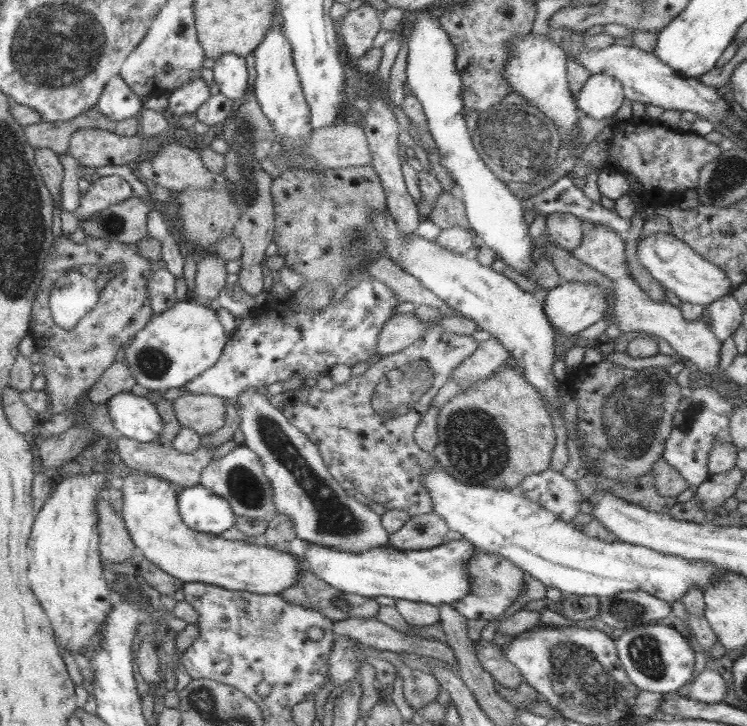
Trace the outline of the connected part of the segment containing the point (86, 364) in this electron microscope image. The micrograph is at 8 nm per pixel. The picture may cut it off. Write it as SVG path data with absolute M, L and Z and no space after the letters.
M63 235L54 239L42 265L41 290L36 292L32 304L31 317L35 326L29 331L41 355L40 362L44 365L44 371L40 374L46 378L44 392L50 401L50 414L47 417L73 412L77 399L88 392L115 362L114 357L120 348L149 324L155 313L146 290L146 279L154 266L154 263L137 253L137 243L108 241L93 236L87 236L82 243L76 243Z

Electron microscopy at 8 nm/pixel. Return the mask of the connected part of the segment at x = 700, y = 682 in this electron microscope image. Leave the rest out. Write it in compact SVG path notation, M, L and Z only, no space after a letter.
M704 669L689 686L689 698L700 702L722 703L727 695L727 684L716 671Z

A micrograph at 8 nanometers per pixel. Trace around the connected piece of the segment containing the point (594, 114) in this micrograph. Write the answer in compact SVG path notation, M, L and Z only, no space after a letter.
M591 74L577 94L582 113L594 120L606 120L614 115L625 99L623 86L610 75Z

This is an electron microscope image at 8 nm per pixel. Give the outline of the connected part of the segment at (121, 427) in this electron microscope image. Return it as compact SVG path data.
M124 391L107 400L109 418L121 436L138 442L160 440L163 418L157 411L152 396L137 396Z

